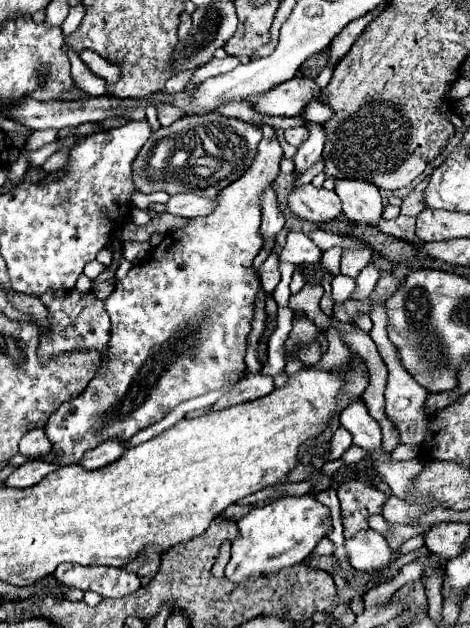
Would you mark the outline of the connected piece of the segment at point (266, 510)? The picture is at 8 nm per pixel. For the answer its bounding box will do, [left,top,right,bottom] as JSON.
[226,495,332,583]

